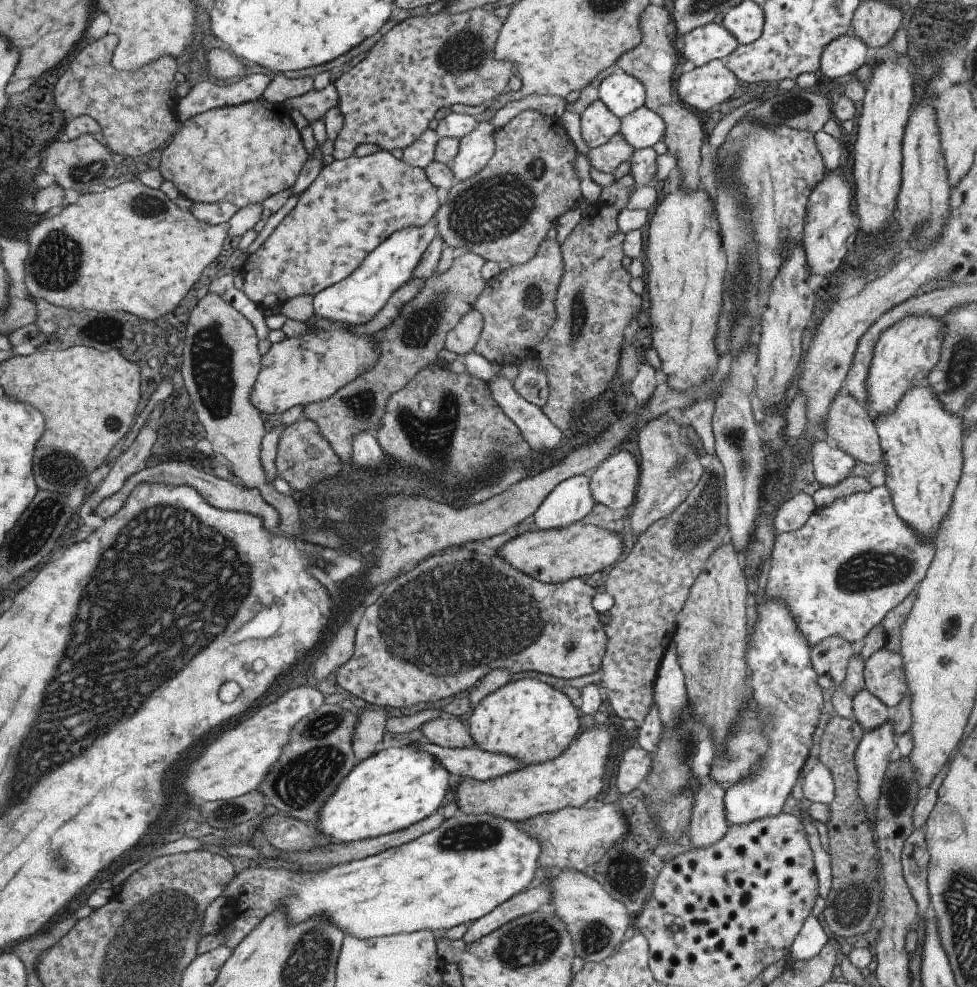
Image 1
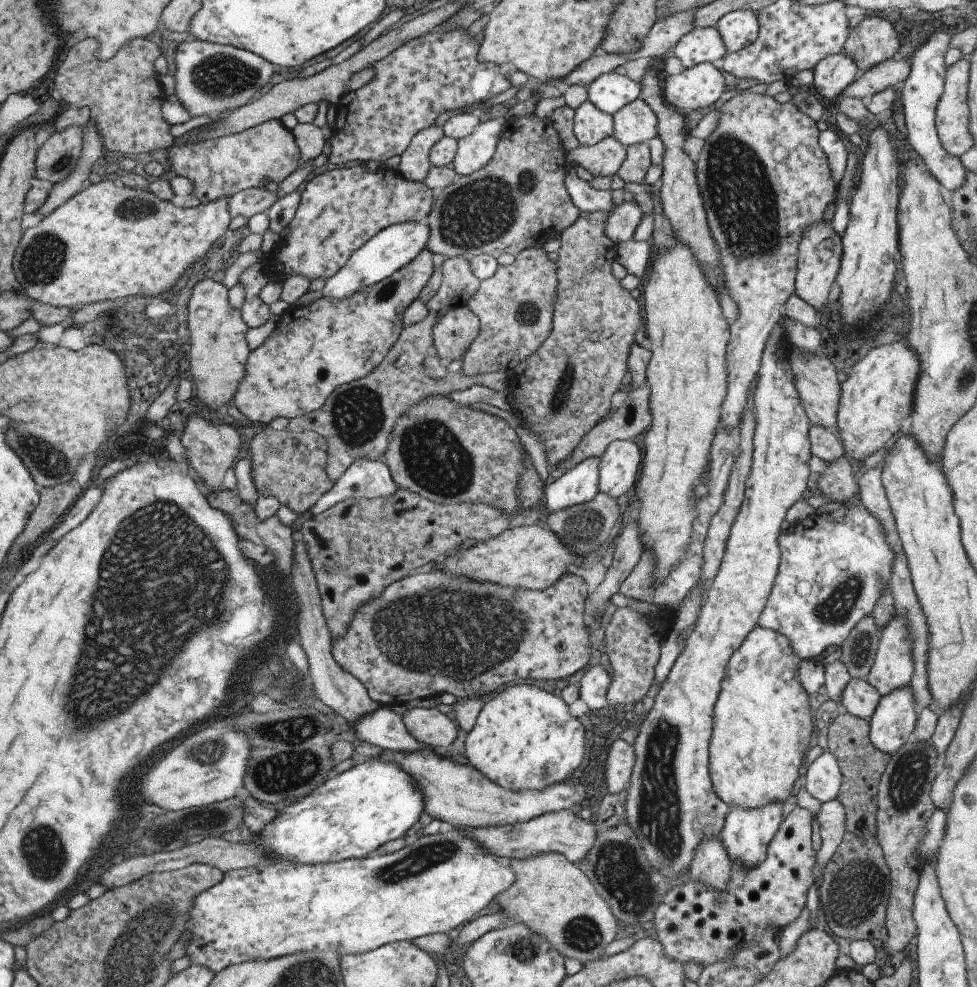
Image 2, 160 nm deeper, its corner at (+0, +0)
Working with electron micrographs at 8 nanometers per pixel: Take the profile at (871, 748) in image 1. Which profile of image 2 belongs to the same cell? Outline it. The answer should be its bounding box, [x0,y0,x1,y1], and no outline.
[867,685,916,755]

